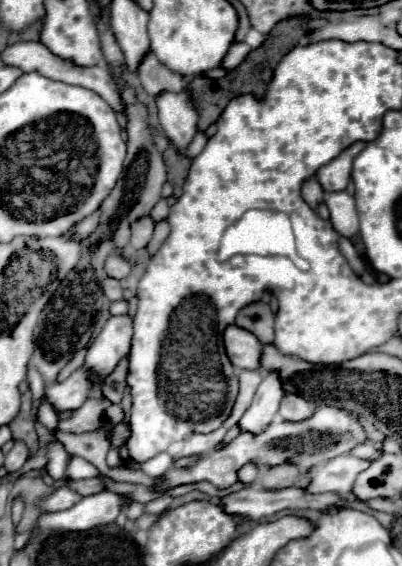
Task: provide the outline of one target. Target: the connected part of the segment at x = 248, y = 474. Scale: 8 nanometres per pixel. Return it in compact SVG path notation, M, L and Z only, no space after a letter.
M242 467L242 471L238 471L238 481L244 485L250 485L258 477L258 473L260 473L260 467Z

